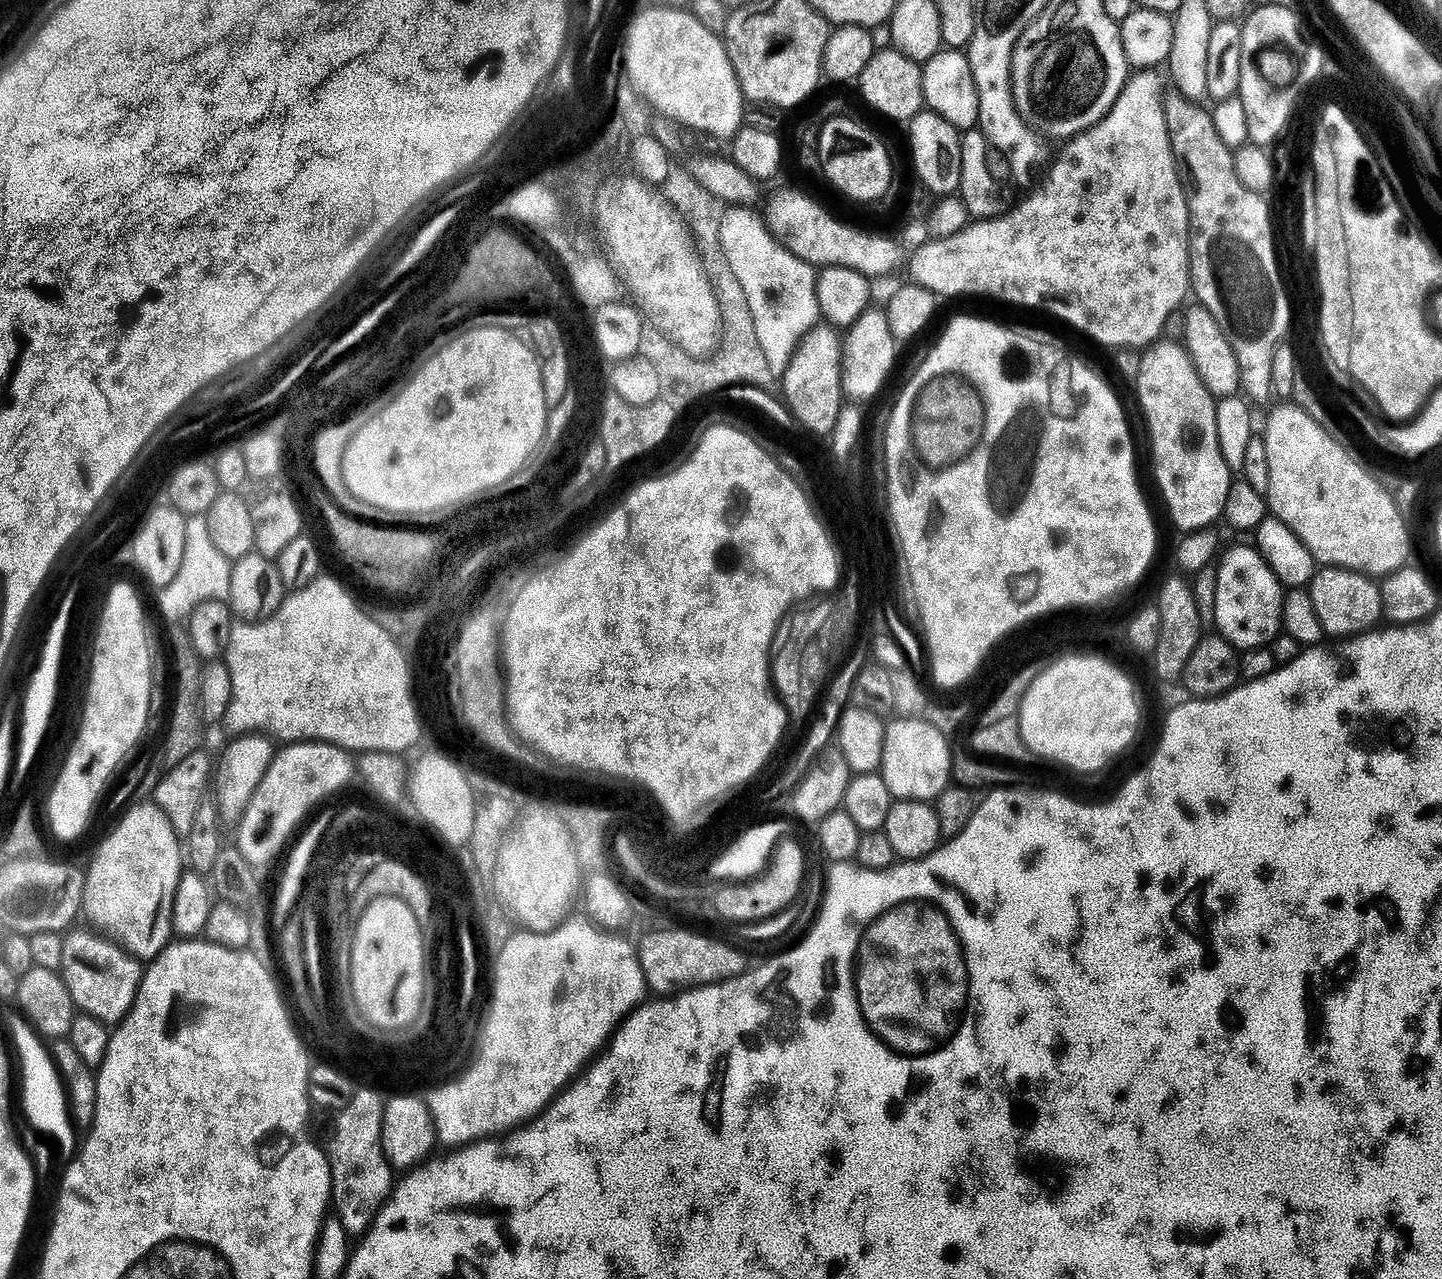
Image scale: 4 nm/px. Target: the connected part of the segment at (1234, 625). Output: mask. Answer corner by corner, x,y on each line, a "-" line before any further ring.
1255,547
1232,549
1222,560
1216,582
1214,616
1219,635
1244,652
1269,647
1283,629
1283,599
1282,583

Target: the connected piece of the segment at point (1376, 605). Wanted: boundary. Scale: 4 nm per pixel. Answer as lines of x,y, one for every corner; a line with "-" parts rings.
1321,567
1315,578
1312,580
1309,594
1313,599
1315,610
1321,621
1325,633
1332,638
1348,638
1353,635
1361,635
1375,627
1374,624
1379,619
1382,620
1384,616
1384,606
1381,587
1375,583
1373,579
1354,572
1353,570
1345,570
1337,567

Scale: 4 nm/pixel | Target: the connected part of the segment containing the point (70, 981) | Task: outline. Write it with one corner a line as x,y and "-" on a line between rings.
72,930
64,936
62,950
62,975
64,984
70,990
72,1001
85,1016
92,1016
105,1026
119,1025
136,1002
140,992
142,964
135,956
125,952
113,940
93,931

